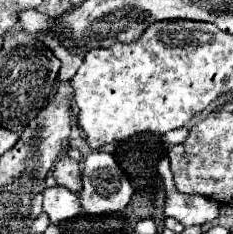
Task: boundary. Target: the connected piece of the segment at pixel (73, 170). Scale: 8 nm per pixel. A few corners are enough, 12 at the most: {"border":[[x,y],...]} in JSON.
{"border":[[69,156],[53,170],[57,186],[81,194],[81,170]]}

